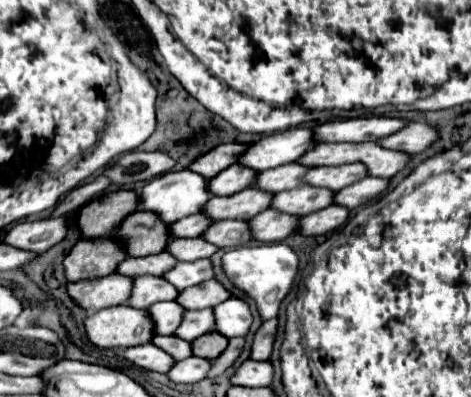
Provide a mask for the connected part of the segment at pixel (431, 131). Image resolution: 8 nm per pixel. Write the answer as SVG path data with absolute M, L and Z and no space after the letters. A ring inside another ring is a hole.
M410 123L402 131L380 139L380 145L396 151L406 151L406 153L422 153L426 151L434 141L438 141L440 133L436 127L428 123Z

